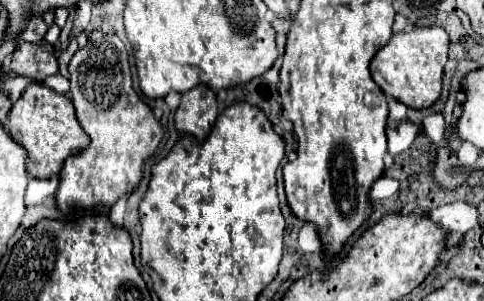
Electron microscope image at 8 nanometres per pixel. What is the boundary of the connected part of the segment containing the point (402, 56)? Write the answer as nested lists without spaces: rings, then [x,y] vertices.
[[[415,27],[411,31],[395,33],[391,41],[373,57],[371,77],[385,95],[405,103],[411,109],[427,109],[441,95],[443,67],[447,63],[447,45],[449,37],[441,27]]]

